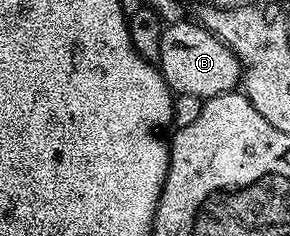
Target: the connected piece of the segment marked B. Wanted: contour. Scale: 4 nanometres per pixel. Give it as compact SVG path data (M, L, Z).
M188 18L165 27L158 67L173 93L194 94L204 101L211 96L237 91L242 80L240 60L232 49L225 46L213 32Z

